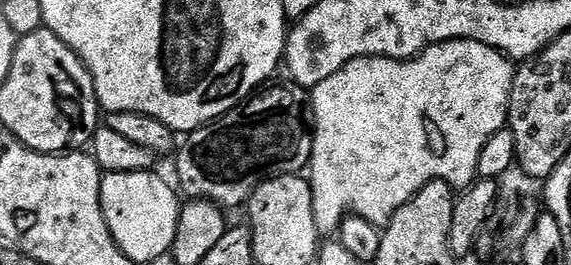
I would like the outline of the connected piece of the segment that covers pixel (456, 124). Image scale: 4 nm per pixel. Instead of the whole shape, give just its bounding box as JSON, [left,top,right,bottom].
[307,40,514,233]

